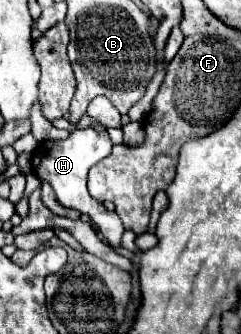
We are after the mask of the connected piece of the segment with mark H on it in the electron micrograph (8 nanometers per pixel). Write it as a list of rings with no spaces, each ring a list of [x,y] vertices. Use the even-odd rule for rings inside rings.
[[[74,130],[70,132],[70,138],[66,140],[50,140],[50,142],[42,142],[36,146],[34,154],[32,154],[32,168],[36,172],[36,176],[44,182],[50,182],[50,186],[54,188],[58,202],[66,208],[74,208],[80,210],[82,214],[86,214],[94,224],[98,224],[100,234],[108,240],[110,246],[118,246],[120,244],[120,236],[124,232],[124,224],[118,218],[116,212],[106,210],[106,206],[98,200],[94,200],[88,190],[86,190],[86,180],[88,180],[88,172],[94,164],[98,164],[102,158],[106,158],[112,150],[112,142],[108,138],[108,134],[98,134],[94,130]]]

